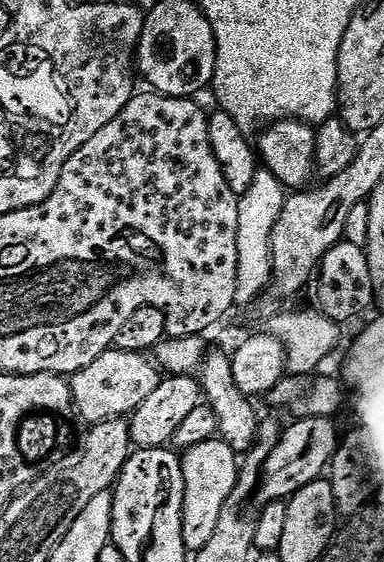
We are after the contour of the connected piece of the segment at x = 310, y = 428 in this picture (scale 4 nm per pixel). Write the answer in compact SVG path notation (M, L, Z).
M302 417L291 422L293 425L281 432L274 451L260 472L258 497L261 502L287 502L302 487L321 480L331 466L332 457L336 453L338 436L336 437L336 421L330 417Z

